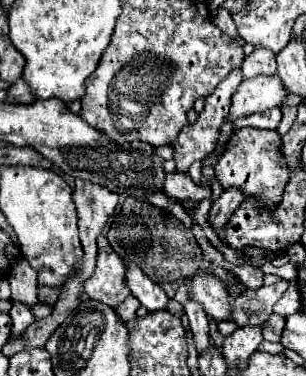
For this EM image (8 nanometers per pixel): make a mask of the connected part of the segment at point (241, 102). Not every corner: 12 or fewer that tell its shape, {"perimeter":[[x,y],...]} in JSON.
{"perimeter":[[243,79],[229,107],[217,149],[203,159],[215,165],[239,117],[277,107],[287,95],[281,79]]}

